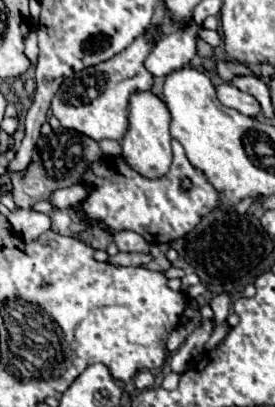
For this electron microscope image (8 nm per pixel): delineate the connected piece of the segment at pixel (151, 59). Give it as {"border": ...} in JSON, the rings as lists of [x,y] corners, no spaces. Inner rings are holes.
{"border":[[[191,20],[185,28],[177,28],[167,38],[155,44],[155,48],[145,60],[147,72],[151,76],[169,76],[175,70],[185,68],[197,54],[197,38],[207,40],[213,48],[221,44],[221,36],[217,30],[199,30],[199,26]]]}

